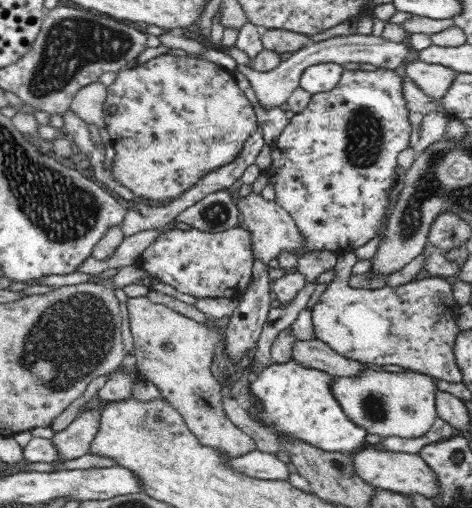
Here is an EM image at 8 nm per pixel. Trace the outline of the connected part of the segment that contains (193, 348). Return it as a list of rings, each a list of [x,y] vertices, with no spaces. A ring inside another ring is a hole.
[[[147,296],[129,298],[126,307],[137,371],[159,388],[161,395],[183,416],[201,445],[221,450],[230,457],[257,450],[253,439],[225,414],[221,406],[223,388],[209,370],[219,341],[219,330],[185,317],[170,307],[153,303]]]

